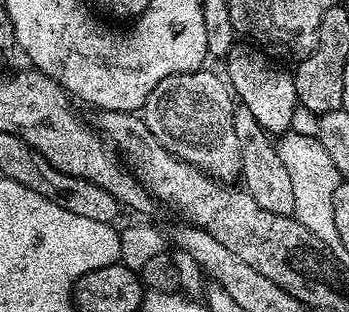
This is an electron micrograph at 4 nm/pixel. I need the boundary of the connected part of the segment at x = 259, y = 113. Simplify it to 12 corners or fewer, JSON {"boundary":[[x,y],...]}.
{"boundary":[[253,45],[224,60],[240,106],[270,133],[293,126],[293,76]]}

